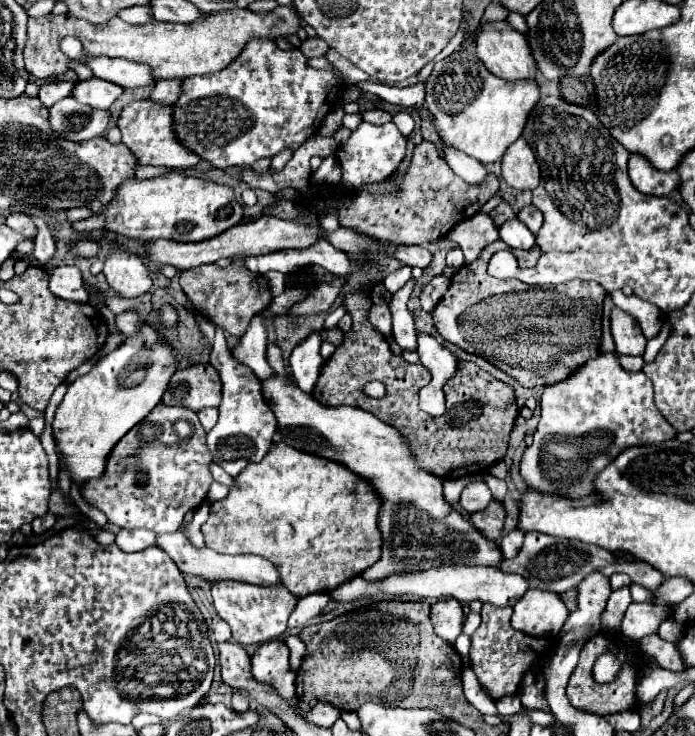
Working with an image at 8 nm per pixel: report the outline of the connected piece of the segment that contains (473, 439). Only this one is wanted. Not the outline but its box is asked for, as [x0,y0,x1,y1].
[312,292,520,478]

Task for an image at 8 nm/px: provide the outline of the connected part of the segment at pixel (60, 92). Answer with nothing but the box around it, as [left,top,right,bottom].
[38,80,76,108]

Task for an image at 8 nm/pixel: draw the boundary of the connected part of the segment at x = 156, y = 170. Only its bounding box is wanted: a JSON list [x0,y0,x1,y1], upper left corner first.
[134,165,174,179]

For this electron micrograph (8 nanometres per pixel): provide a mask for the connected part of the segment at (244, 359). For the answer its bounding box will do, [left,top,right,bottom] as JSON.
[230,316,272,380]

